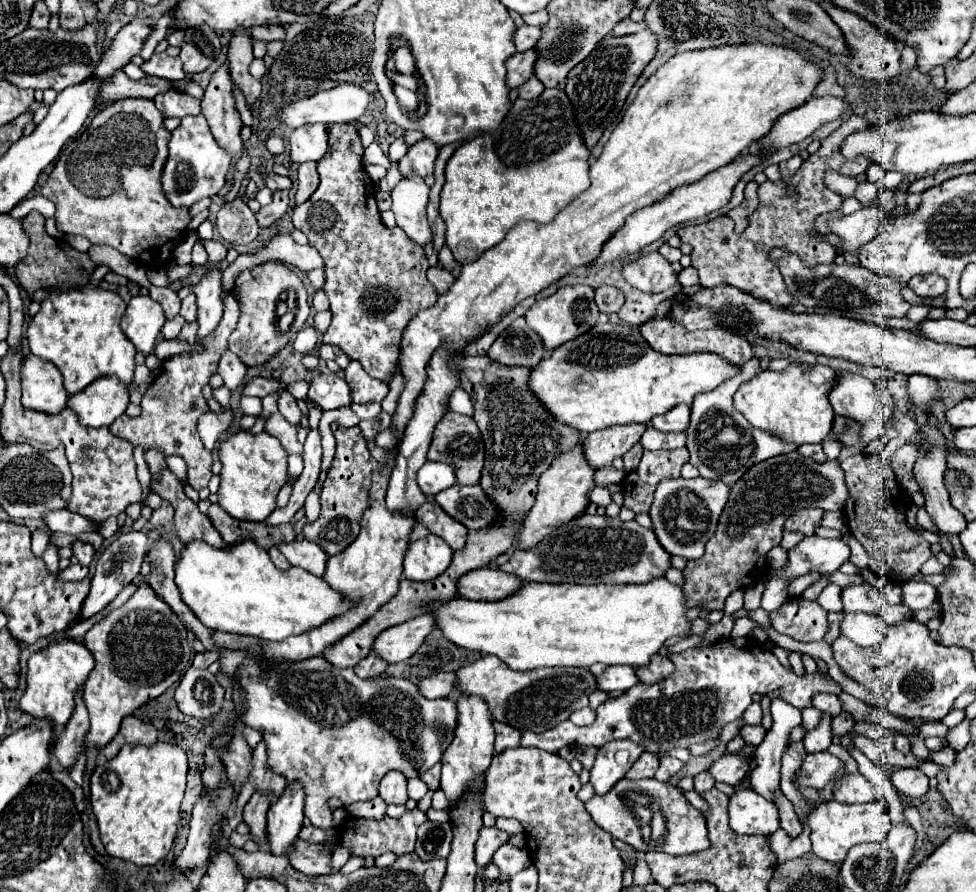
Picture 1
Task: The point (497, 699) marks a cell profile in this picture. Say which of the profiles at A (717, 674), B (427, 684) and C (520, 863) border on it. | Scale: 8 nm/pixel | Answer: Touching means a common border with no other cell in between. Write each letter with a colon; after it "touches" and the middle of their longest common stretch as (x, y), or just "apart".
A: touches (544, 730)
B: touches (454, 683)
C: apart

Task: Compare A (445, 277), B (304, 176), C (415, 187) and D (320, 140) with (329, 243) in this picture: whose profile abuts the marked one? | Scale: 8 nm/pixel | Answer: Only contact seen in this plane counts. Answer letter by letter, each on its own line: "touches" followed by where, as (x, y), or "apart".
A: touches (431, 282)
B: touches (317, 186)
C: touches (408, 237)
D: touches (328, 144)

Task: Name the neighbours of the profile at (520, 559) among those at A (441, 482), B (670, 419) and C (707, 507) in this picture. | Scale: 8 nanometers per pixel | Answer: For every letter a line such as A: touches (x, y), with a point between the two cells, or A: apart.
A: apart
B: apart
C: touches (659, 542)

